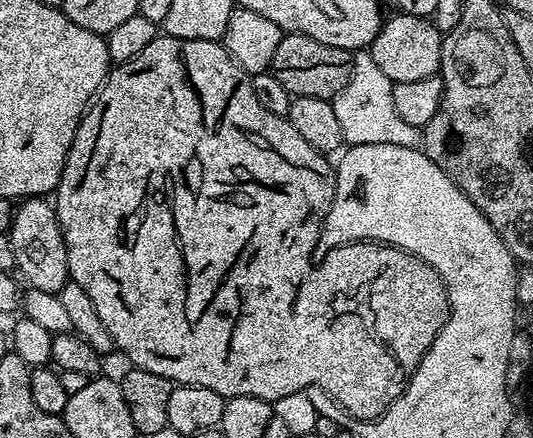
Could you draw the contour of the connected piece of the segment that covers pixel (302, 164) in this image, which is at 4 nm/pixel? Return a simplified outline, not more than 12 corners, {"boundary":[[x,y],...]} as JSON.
{"boundary":[[221,41],[110,68],[71,280],[177,385],[360,421],[449,317]]}

